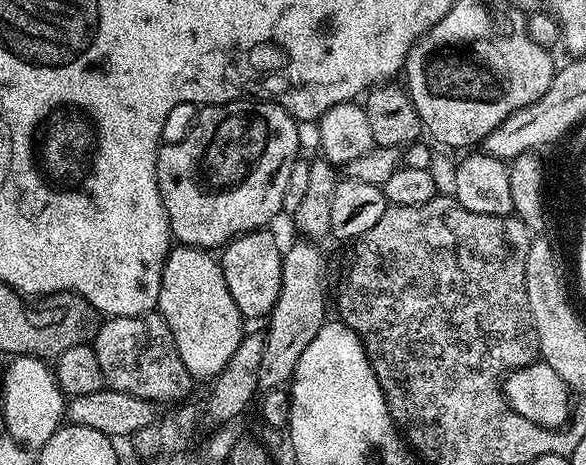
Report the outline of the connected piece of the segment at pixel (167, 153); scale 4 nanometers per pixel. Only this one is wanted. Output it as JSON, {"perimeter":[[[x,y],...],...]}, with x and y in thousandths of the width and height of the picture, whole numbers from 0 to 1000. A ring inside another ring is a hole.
{"perimeter":[[[415,211],[399,215],[392,224],[355,224],[340,230],[331,269],[326,271],[326,284],[307,305],[278,308],[270,323],[270,406],[280,434],[280,452],[290,471],[292,510],[304,525],[319,525],[324,533],[372,538],[420,499],[437,499],[461,486],[461,480],[473,465],[478,465],[481,456],[485,409],[491,400],[491,374],[498,374],[498,357],[512,342],[512,327],[509,327],[509,275],[512,275],[510,260],[491,247],[476,224],[457,215]]]}

